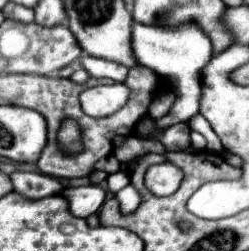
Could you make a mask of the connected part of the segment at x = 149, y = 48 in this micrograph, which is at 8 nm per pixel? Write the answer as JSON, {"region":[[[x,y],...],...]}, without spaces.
{"region":[[[181,23],[177,27],[155,27],[155,25],[133,25],[133,51],[137,61],[157,75],[161,75],[177,95],[171,111],[161,117],[161,127],[171,127],[175,123],[185,123],[193,115],[199,113],[199,97],[201,90],[201,71],[213,59],[213,43],[205,31],[201,31],[195,23]]]}

